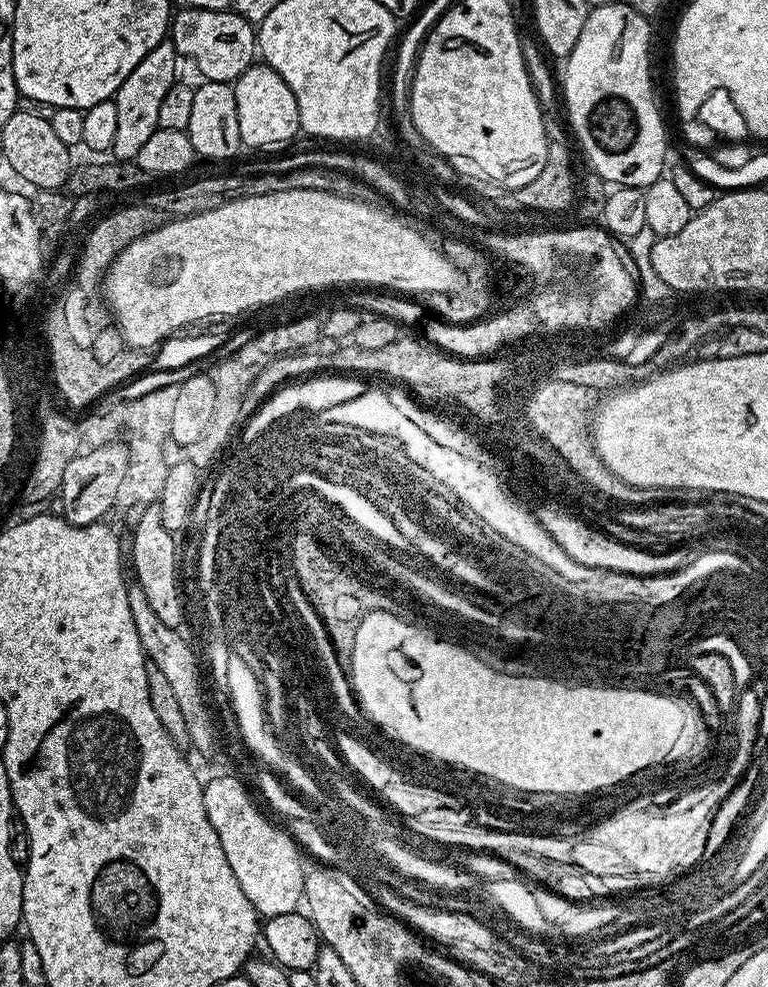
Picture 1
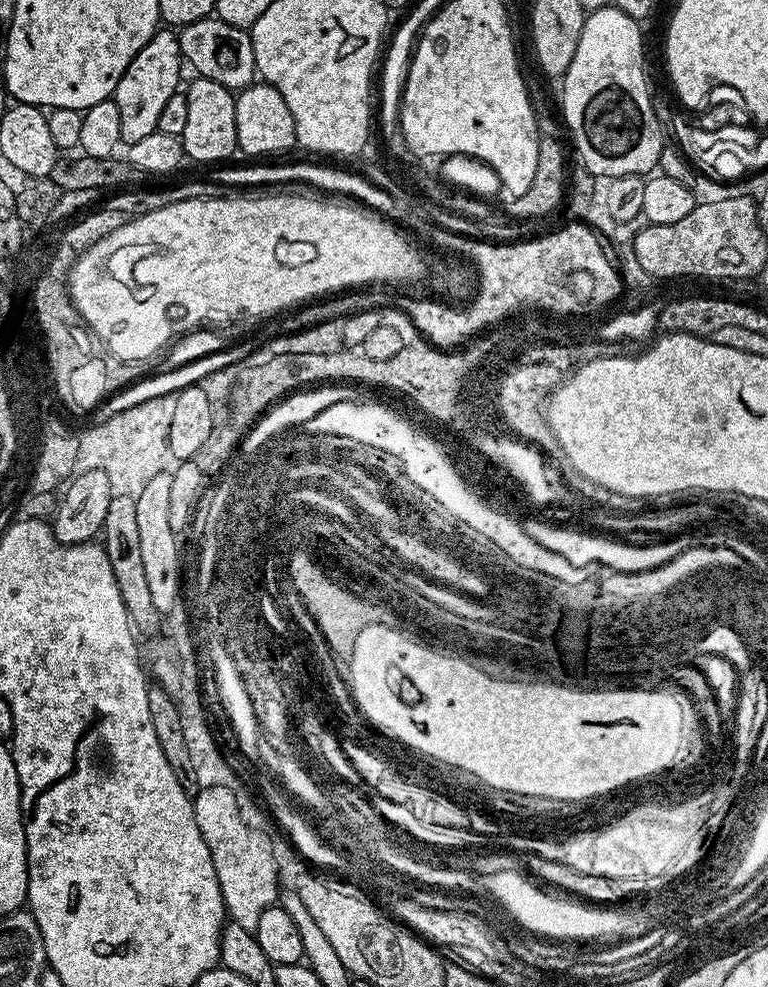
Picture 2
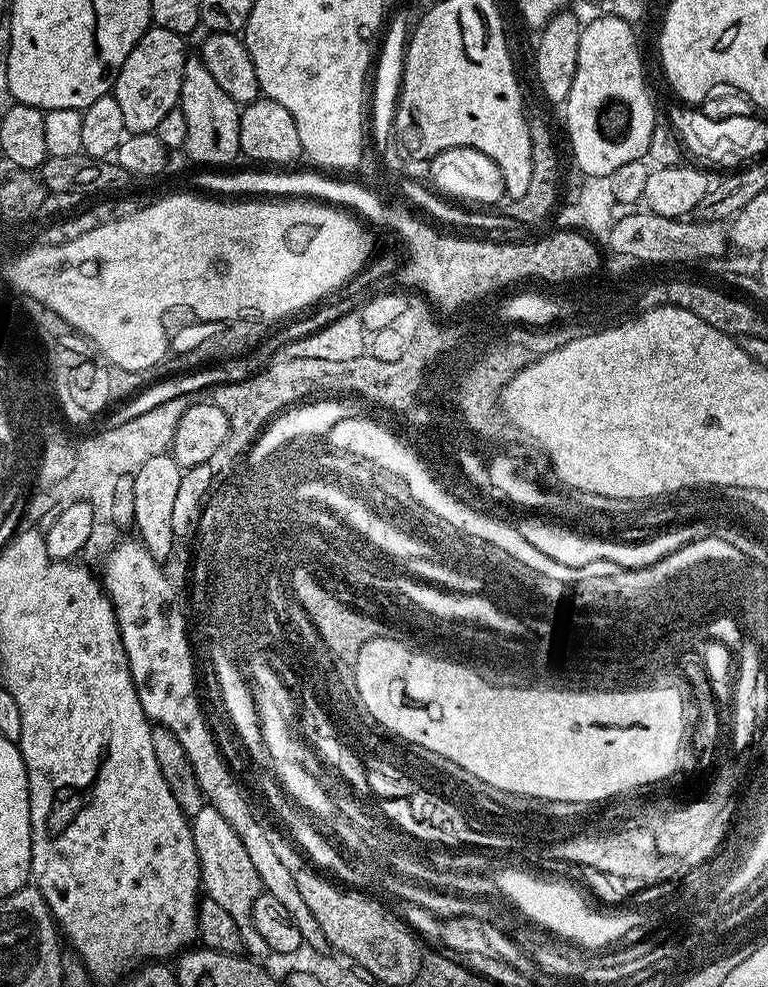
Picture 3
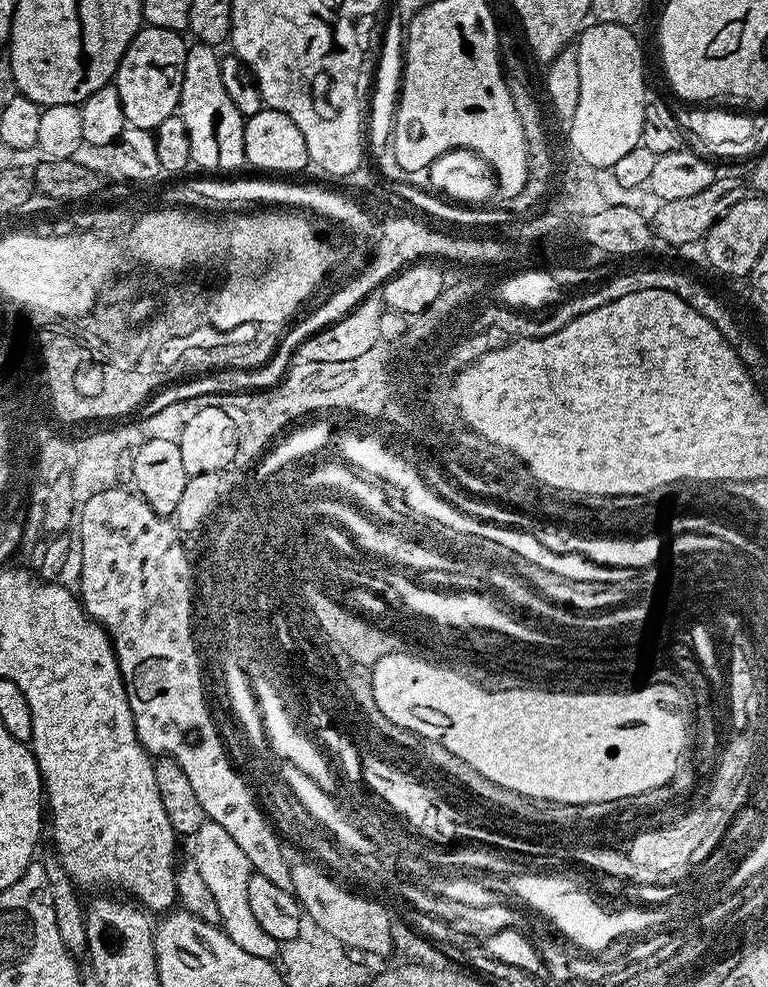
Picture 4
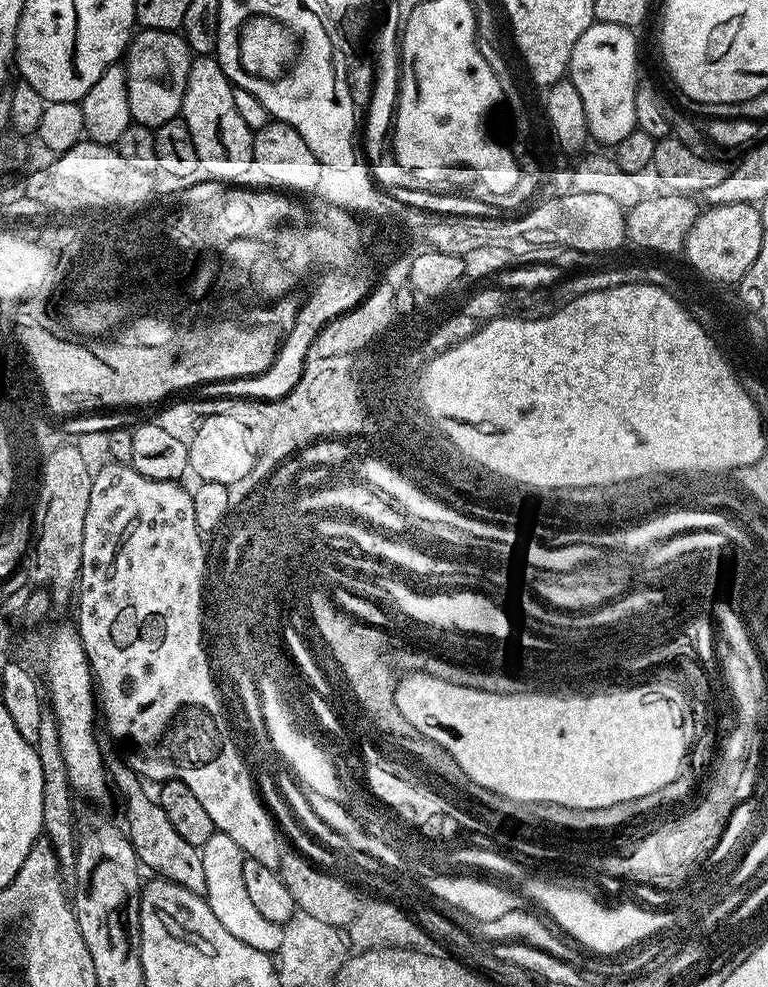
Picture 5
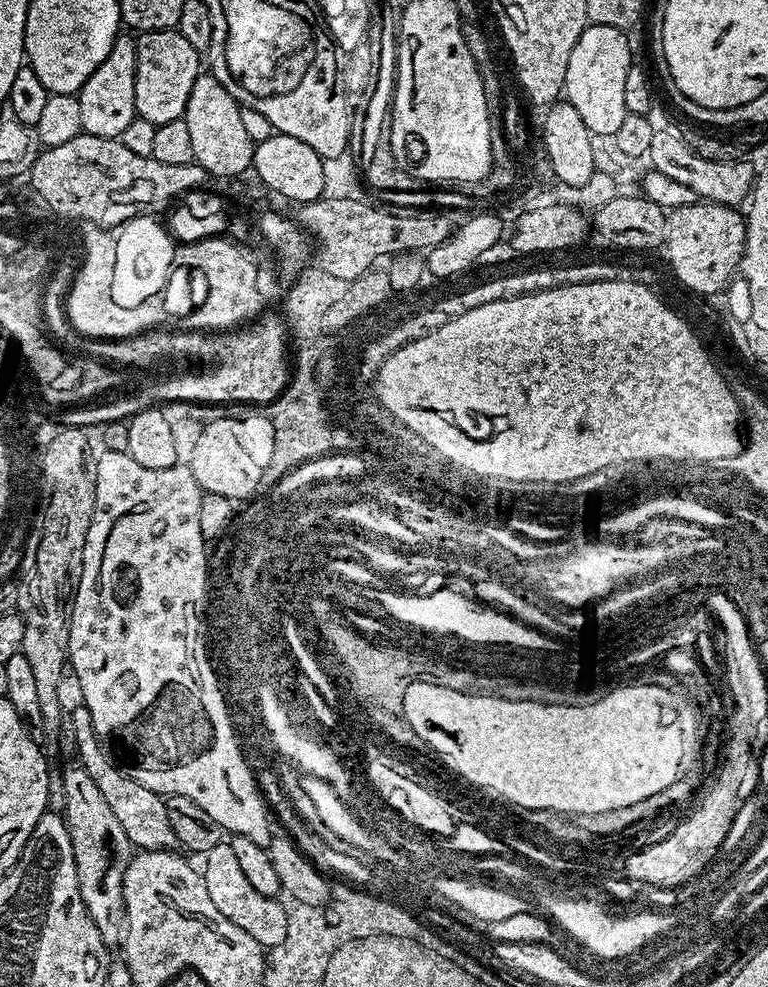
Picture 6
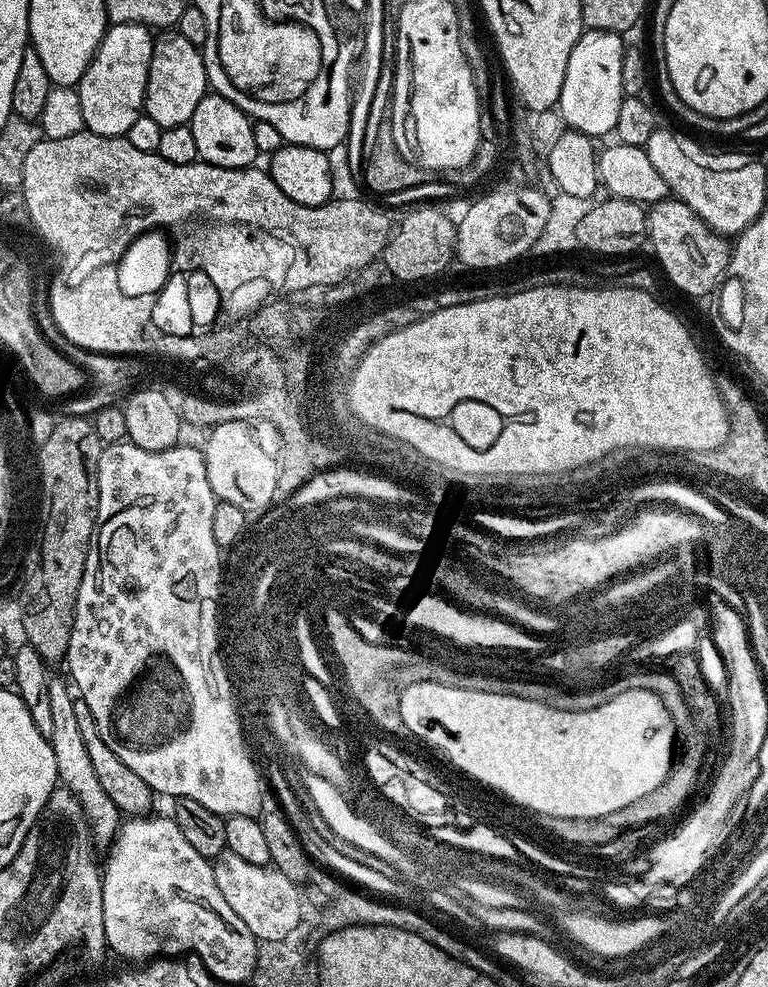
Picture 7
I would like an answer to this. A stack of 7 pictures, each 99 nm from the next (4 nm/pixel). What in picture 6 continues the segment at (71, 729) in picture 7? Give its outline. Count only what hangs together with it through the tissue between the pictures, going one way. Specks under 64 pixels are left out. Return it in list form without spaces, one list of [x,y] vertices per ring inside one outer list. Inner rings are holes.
[[[79,766],[65,767],[64,821],[70,830],[70,842],[74,846],[74,862],[78,870],[78,886],[82,902],[86,902],[90,918],[98,926],[105,944],[119,945],[124,931],[124,875],[134,855],[134,845],[126,838],[122,822],[110,810],[110,802],[94,783],[94,778]]]

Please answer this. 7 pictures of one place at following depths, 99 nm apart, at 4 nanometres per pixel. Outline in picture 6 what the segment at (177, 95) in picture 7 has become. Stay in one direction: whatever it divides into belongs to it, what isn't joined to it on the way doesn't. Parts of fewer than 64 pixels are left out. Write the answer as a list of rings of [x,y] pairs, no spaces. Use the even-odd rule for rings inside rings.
[[[171,28],[157,32],[141,32],[135,37],[135,42],[138,54],[138,70],[134,78],[134,102],[137,117],[154,125],[181,119],[188,105],[190,90],[194,90],[194,82],[202,74],[201,53],[196,52],[194,46],[190,46],[190,42],[186,42],[186,38],[182,38],[179,30]]]

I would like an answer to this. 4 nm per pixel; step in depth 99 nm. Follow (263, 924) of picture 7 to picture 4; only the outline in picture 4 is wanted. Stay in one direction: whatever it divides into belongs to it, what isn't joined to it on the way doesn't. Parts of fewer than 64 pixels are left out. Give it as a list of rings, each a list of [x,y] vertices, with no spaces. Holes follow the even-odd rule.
[[[205,819],[202,830],[198,830],[195,836],[191,837],[194,863],[198,866],[198,874],[202,874],[202,879],[206,881],[206,886],[210,889],[210,894],[214,894],[214,902],[218,902],[218,914],[220,915],[219,927],[241,950],[246,950],[246,954],[254,954],[254,958],[266,958],[275,961],[277,959],[281,941],[270,938],[262,926],[258,926],[258,921],[254,919],[254,914],[250,911],[250,878],[254,875],[250,862],[246,854],[242,854],[238,842],[222,830],[214,821]]]

